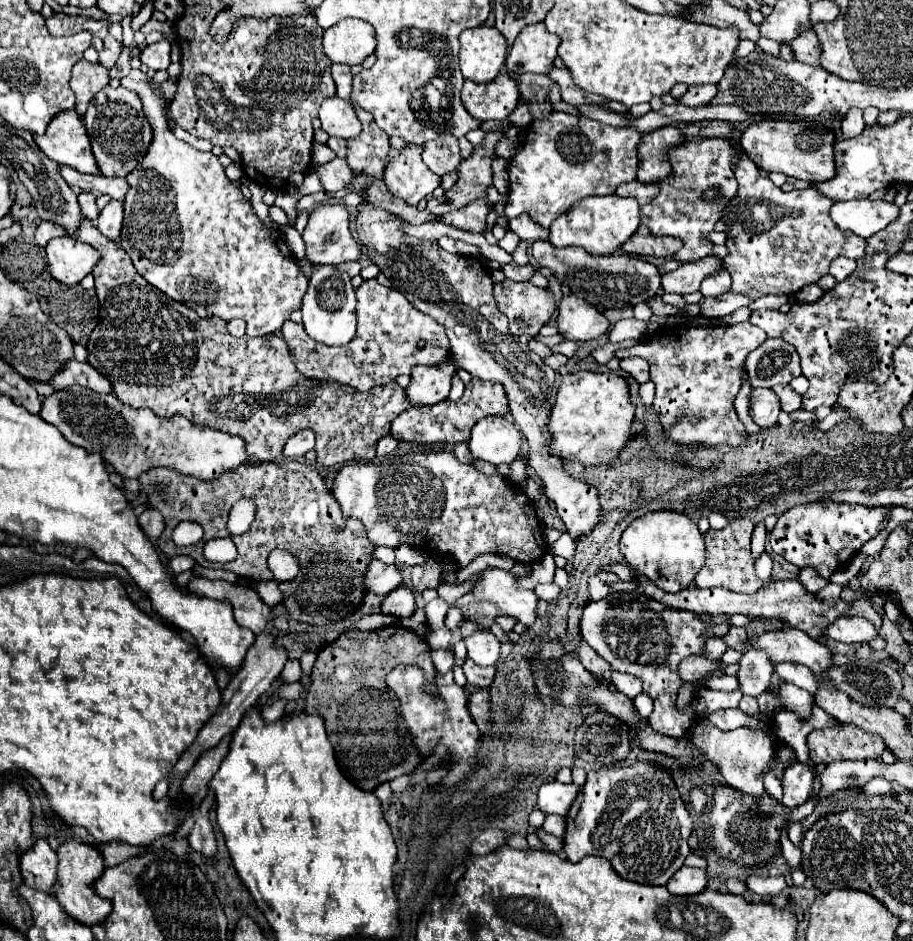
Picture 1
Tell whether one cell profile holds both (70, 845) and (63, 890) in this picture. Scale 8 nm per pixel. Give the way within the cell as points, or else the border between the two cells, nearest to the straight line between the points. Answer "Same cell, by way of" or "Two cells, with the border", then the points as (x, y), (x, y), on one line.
Same cell, by way of (76, 864), (67, 889)

